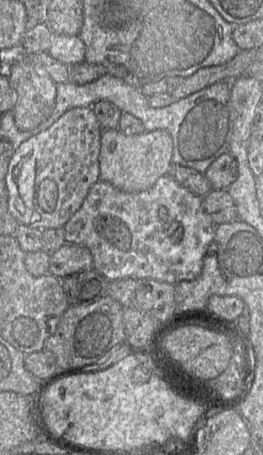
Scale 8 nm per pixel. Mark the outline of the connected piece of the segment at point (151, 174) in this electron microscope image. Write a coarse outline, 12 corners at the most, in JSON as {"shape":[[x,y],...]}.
{"shape":[[103,129],[100,180],[142,192],[171,171],[170,131]]}

